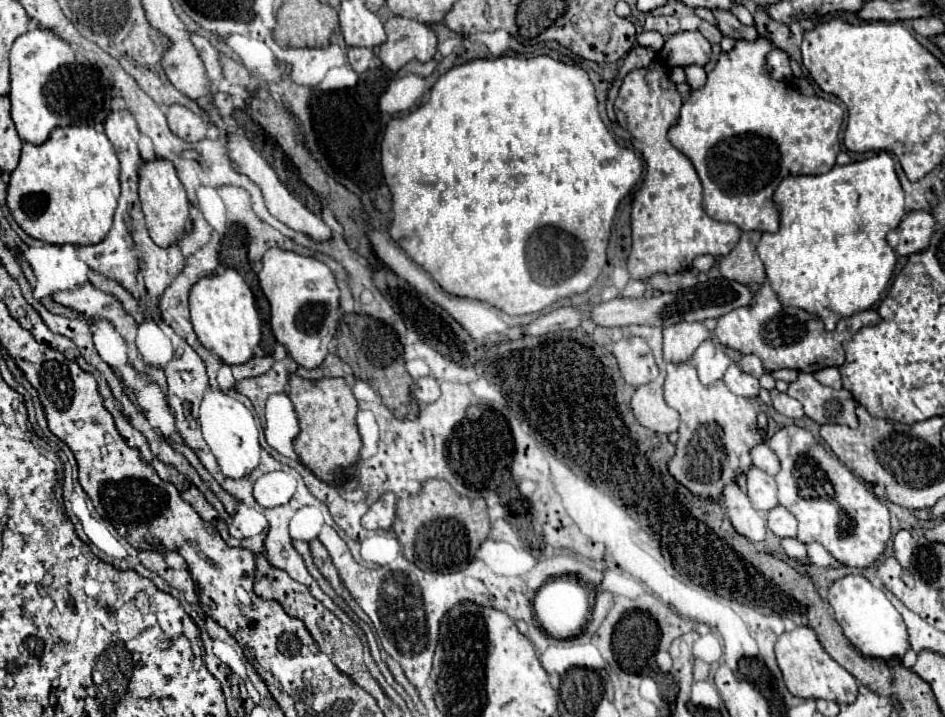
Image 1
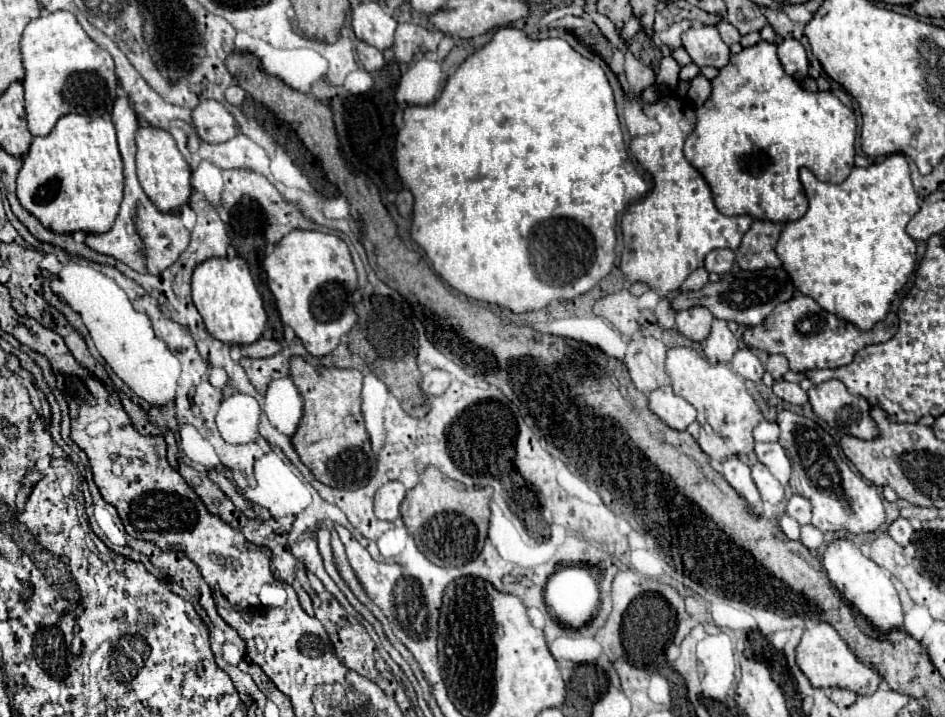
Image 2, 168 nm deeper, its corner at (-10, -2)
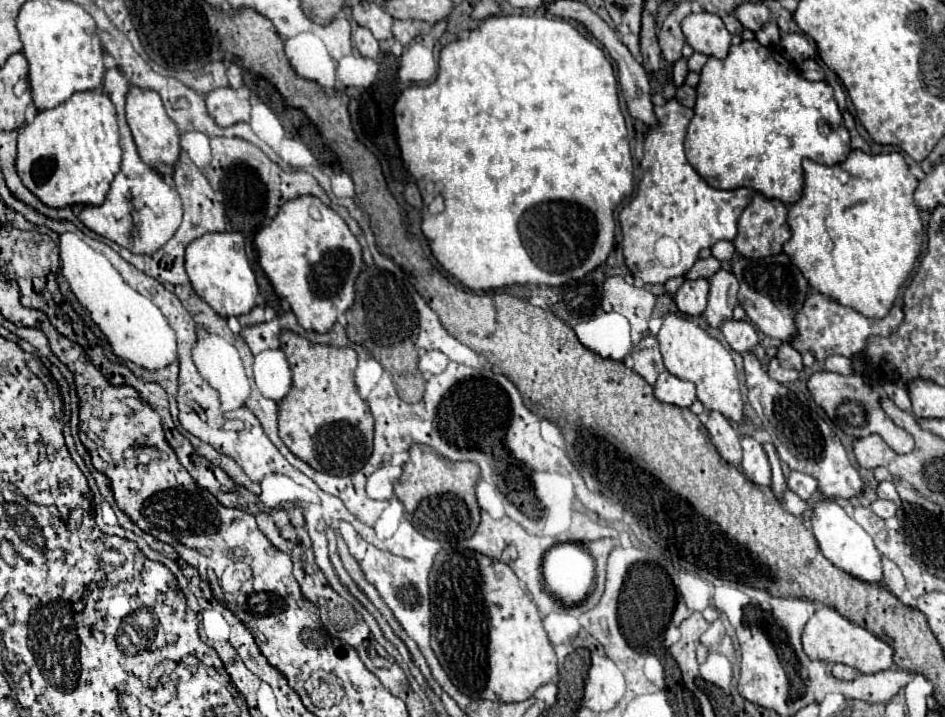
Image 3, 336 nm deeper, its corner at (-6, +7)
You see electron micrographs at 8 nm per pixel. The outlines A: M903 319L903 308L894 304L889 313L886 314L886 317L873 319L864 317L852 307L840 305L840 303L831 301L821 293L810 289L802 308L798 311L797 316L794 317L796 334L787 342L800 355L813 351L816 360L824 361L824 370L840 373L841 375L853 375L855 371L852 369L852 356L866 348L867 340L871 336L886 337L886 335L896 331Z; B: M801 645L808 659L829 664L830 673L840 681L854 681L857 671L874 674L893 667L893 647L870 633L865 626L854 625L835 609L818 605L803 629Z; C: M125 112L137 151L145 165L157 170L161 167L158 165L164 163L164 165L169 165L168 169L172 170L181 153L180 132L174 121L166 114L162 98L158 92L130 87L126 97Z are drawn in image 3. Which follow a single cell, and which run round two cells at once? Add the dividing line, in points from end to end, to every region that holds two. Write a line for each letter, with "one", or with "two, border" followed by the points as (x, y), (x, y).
A: two, border (851, 357), (843, 354), (831, 354), (823, 360)
B: two, border (830, 665), (841, 662), (851, 666), (856, 671)
C: one

